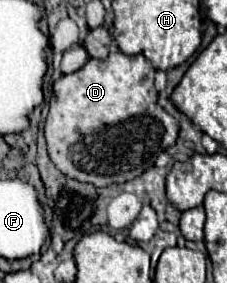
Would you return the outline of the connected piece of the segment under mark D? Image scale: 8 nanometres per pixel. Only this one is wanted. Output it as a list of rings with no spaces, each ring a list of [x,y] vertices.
[[[112,51],[106,59],[88,59],[82,69],[62,75],[54,83],[54,97],[50,99],[50,113],[44,125],[52,163],[66,177],[92,183],[96,187],[126,183],[142,175],[154,165],[162,151],[176,143],[178,131],[178,121],[158,105],[152,63],[144,55],[124,55],[122,51]]]

